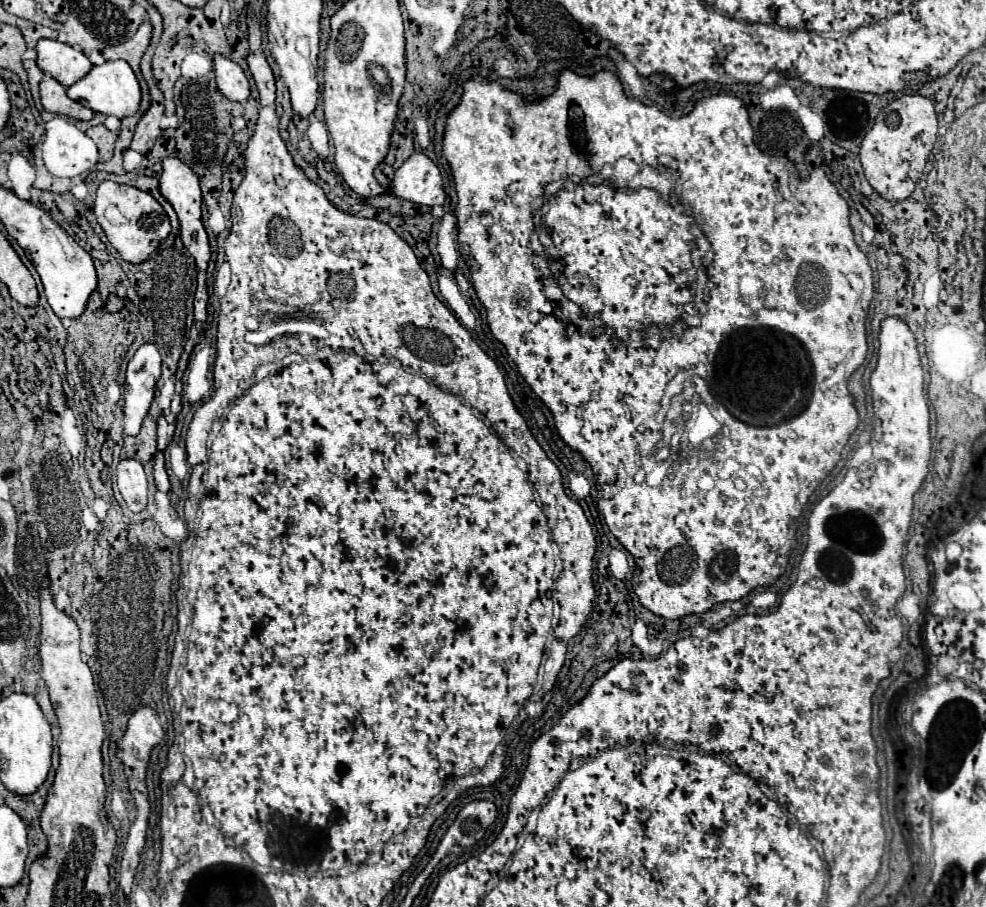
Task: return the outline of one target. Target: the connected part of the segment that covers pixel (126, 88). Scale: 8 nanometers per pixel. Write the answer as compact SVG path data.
M105 61L99 67L93 67L83 79L79 79L75 85L67 89L67 95L73 101L79 101L81 105L89 107L95 113L103 115L115 115L119 119L135 115L141 103L141 87L133 73L133 69L127 65L127 61Z

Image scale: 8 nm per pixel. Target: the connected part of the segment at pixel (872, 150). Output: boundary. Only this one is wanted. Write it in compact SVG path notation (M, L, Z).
M903 95L883 107L873 129L861 143L861 165L869 185L887 201L911 197L937 139L937 115L933 103L921 95Z

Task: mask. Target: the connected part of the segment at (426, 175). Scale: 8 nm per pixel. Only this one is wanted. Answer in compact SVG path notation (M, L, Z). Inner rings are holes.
M413 153L395 173L391 193L417 205L443 205L445 191L439 167L423 153Z

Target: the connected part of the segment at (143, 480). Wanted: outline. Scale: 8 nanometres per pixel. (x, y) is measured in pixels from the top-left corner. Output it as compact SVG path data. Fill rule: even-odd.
M123 459L117 465L117 487L133 513L139 513L147 505L147 477L143 465L135 459Z

